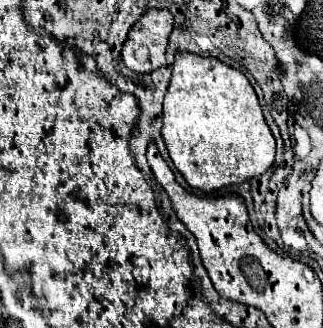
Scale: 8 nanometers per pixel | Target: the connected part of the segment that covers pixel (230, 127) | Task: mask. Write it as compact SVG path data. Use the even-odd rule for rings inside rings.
M177 52L173 62L173 76L163 102L163 140L177 170L185 176L187 184L213 192L223 186L241 184L255 176L265 174L275 162L275 138L263 118L259 98L251 82L235 68L219 62L211 56L199 56L193 52Z

